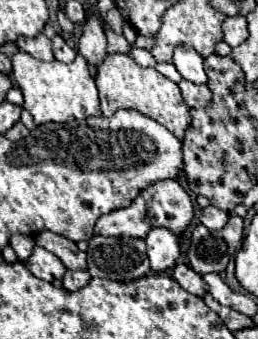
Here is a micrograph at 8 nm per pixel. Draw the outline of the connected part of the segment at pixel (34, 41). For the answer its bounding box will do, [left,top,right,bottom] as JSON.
[17,34,53,62]

